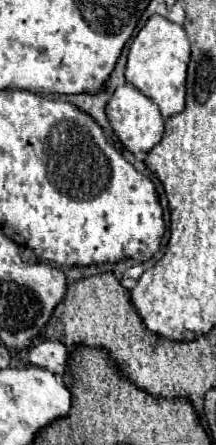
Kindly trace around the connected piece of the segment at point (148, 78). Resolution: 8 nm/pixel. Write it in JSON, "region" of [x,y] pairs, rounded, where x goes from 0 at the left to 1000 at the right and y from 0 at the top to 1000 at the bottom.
{"region":[[[699,36],[681,54],[616,85],[579,175],[671,216],[690,216],[727,238],[755,265],[829,256],[856,243],[856,171],[875,144],[875,94],[847,58],[782,49],[764,36]]]}

